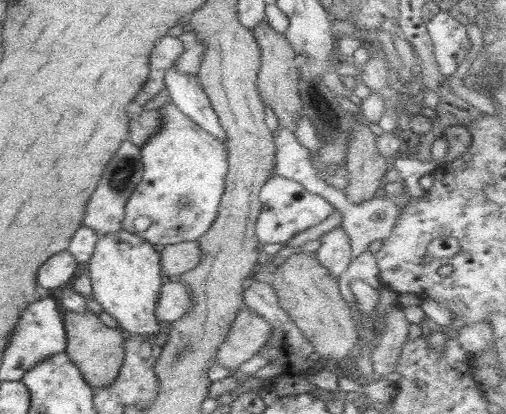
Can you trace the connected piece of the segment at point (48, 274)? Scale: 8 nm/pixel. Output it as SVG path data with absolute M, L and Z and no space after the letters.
M61 251L53 257L49 257L37 275L37 283L45 289L57 289L70 285L74 278L78 263L69 251Z

